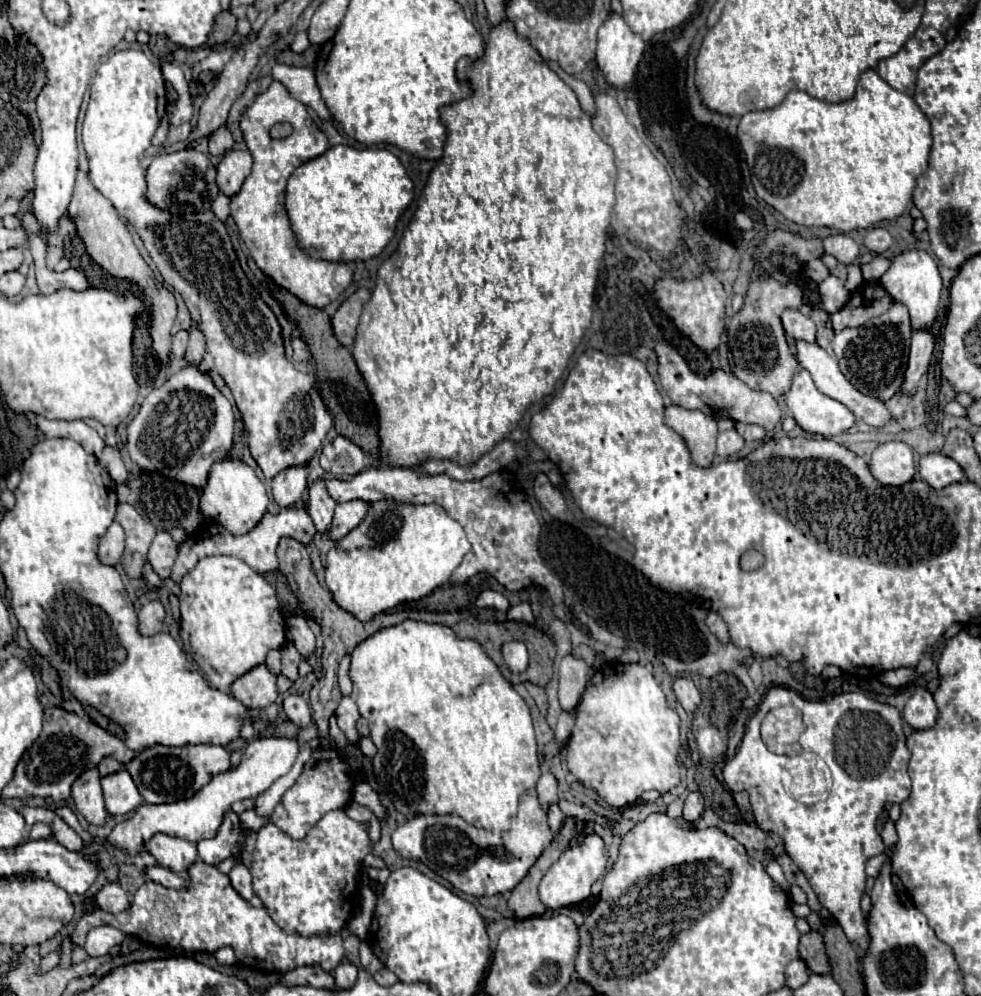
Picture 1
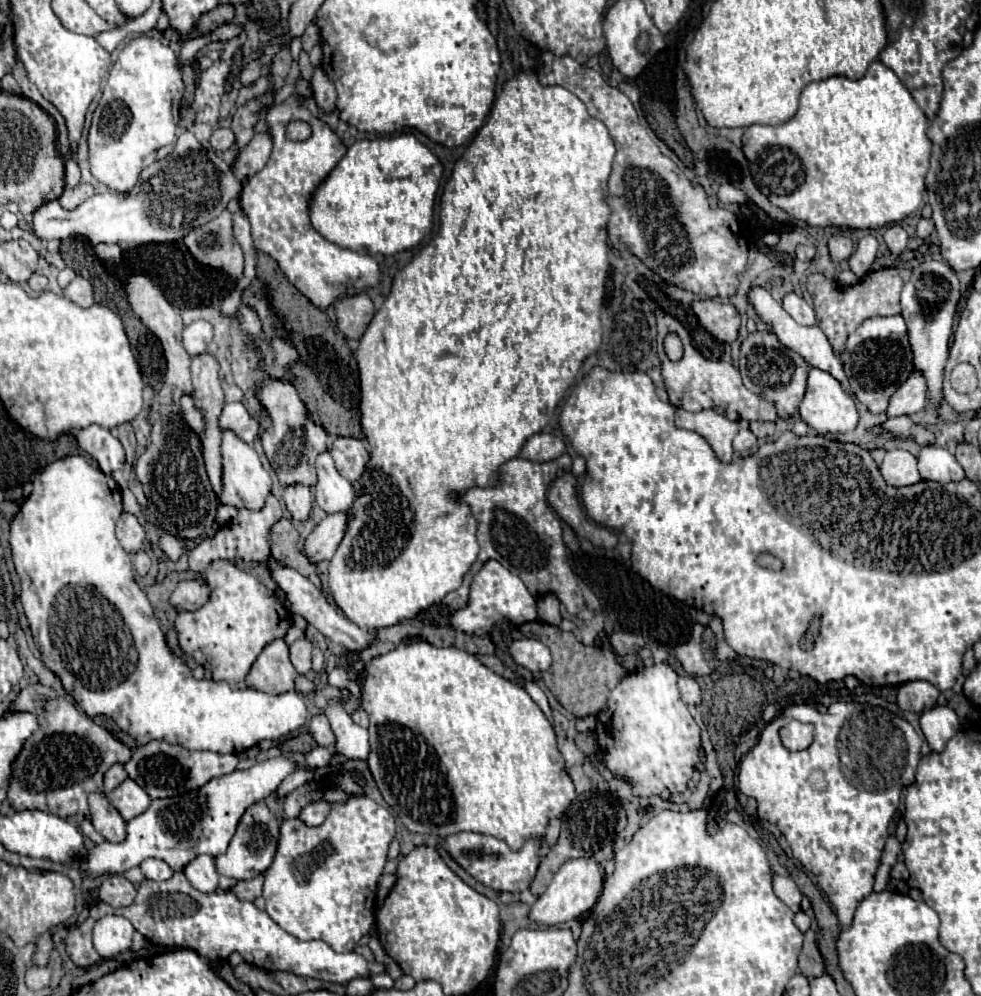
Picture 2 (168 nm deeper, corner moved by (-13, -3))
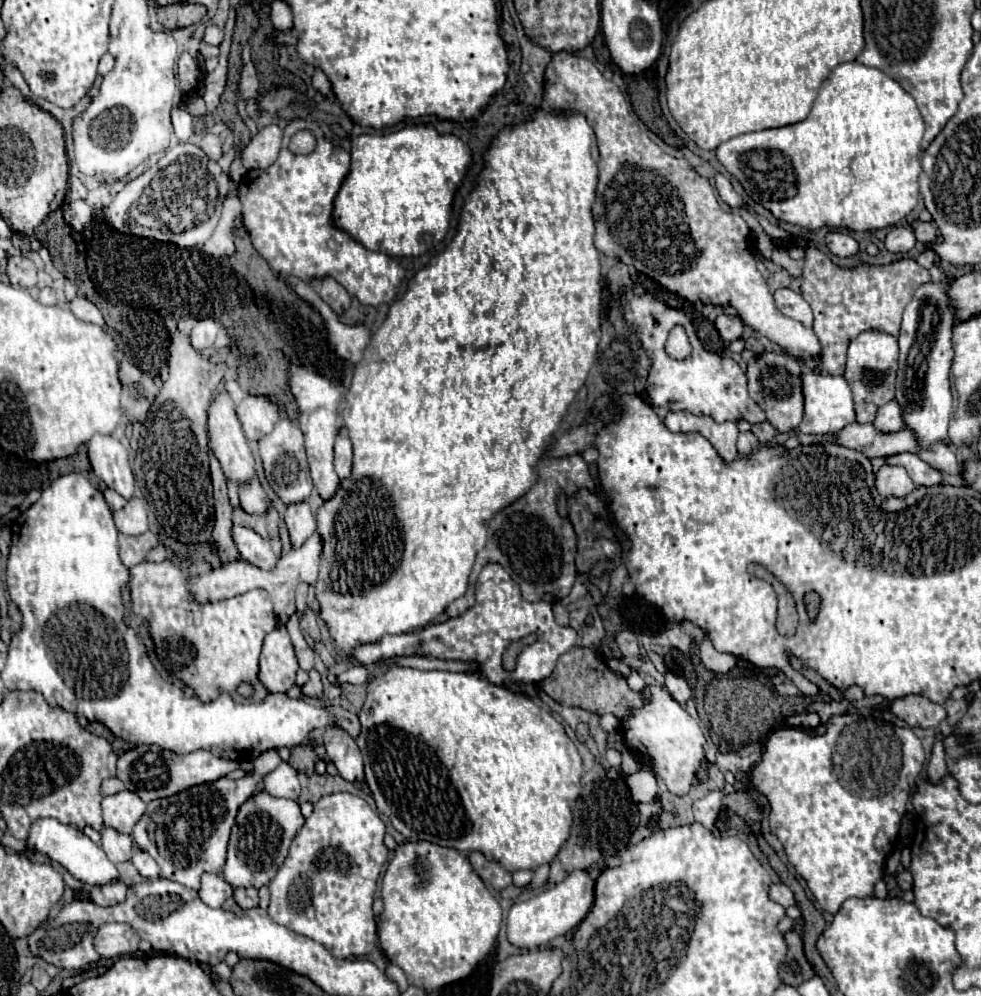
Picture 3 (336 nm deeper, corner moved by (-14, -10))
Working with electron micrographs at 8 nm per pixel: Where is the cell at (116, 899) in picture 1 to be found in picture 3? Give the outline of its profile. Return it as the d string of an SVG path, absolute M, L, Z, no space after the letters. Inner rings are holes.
M121 881L111 883L111 885L103 885L103 887L97 885L91 889L91 901L97 905L103 905L103 907L109 907L109 905L123 903L125 893L127 893L127 885Z

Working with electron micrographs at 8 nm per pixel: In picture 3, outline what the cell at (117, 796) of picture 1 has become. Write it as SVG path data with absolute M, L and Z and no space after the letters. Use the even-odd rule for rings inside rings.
M121 791L111 797L103 797L101 811L103 811L103 827L115 829L119 833L131 833L133 825L145 813L145 803L131 791Z

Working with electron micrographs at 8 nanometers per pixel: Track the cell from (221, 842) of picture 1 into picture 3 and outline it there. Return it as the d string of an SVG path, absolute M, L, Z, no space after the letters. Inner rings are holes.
M259 791L253 797L249 797L239 807L239 813L231 831L223 879L231 887L267 885L275 877L281 863L285 861L289 853L289 845L297 835L297 831L303 827L303 823L305 823L305 817L301 815L299 805L291 799L277 799L267 791Z

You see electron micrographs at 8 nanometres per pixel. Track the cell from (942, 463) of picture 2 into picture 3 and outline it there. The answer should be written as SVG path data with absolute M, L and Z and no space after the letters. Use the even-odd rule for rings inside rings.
M897 453L885 459L887 465L901 465L907 469L909 477L913 479L915 485L939 485L943 475L935 469L931 469L931 465L927 465L925 461L921 461L915 453Z

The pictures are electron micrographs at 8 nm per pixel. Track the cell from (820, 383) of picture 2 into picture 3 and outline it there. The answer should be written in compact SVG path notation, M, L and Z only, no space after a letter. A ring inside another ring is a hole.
M805 369L801 373L803 381L803 397L805 397L805 415L799 425L801 433L811 433L811 435L831 435L845 427L847 423L855 423L855 409L853 409L853 397L847 381L843 377L833 377L833 375L821 375L817 371Z

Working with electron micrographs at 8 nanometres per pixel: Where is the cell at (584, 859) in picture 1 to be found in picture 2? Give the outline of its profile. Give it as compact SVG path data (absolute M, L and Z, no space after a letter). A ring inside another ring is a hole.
M594 858L568 860L554 874L546 892L530 908L530 918L544 926L556 926L556 924L574 920L578 916L582 916L584 912L592 910L592 906L598 902L598 896L602 894L602 884L604 884L604 870L600 868L600 864Z

